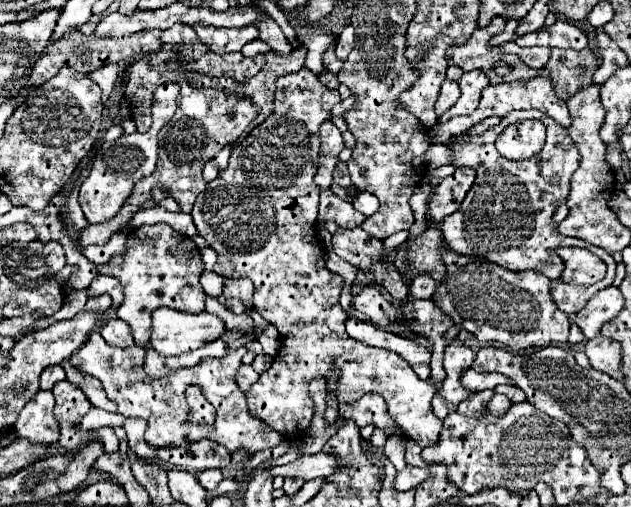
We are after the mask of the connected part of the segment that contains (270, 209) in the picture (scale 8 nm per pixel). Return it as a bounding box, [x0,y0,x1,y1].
[190,66,442,448]

